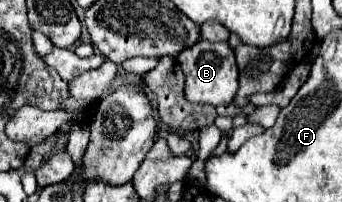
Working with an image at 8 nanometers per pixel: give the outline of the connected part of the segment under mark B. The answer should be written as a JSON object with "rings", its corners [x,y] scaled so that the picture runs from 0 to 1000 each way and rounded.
{"rings":[[[576,203],[576,223],[535,243],[518,272],[518,302],[541,361],[541,490],[553,510],[611,510],[635,530],[681,500],[693,460],[693,322],[687,272],[664,213]]]}

